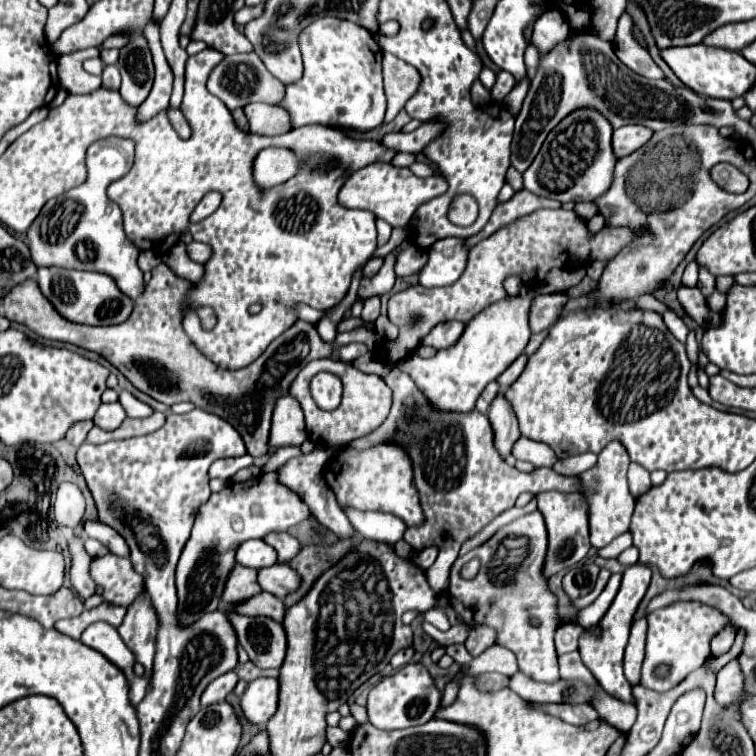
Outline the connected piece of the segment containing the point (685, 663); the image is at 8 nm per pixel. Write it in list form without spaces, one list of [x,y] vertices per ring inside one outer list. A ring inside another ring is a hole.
[[[675,602],[671,606],[659,608],[647,616],[647,648],[645,648],[645,660],[641,668],[641,686],[667,692],[669,688],[677,686],[689,672],[693,672],[697,666],[705,662],[709,656],[709,642],[715,634],[719,634],[727,626],[735,626],[729,616],[725,616],[721,610],[715,610],[713,606],[701,604],[701,602]],[[659,664],[669,664],[671,672],[667,678],[655,678],[653,670]]]

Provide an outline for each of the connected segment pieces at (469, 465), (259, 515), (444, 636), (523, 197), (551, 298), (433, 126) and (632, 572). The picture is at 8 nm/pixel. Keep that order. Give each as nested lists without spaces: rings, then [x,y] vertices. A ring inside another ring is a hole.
[[[371,352],[357,358],[355,366],[363,372],[375,372],[385,378],[393,390],[393,406],[387,422],[383,422],[375,434],[359,438],[349,446],[357,446],[361,450],[363,442],[375,442],[389,434],[389,438],[397,438],[397,442],[409,450],[409,456],[413,458],[415,486],[425,512],[425,524],[407,528],[403,540],[417,552],[427,546],[439,548],[437,560],[427,570],[427,580],[437,594],[447,588],[449,568],[459,554],[459,546],[485,528],[495,516],[513,508],[519,494],[539,494],[545,490],[583,492],[583,482],[579,478],[561,476],[551,468],[537,468],[533,474],[525,474],[507,466],[499,458],[497,450],[493,450],[493,430],[487,416],[477,414],[477,410],[473,410],[473,414],[437,414],[437,410],[429,410],[429,402],[421,398],[421,392],[413,386],[409,374],[397,366],[385,366]]]
[[[277,472],[259,474],[247,482],[231,482],[201,506],[195,526],[177,562],[177,596],[179,622],[191,624],[205,612],[221,608],[225,582],[235,566],[235,552],[245,540],[265,538],[271,532],[285,532],[307,520],[309,508],[291,488],[279,482]]]
[[[428,622],[423,623],[423,630],[434,641],[443,646],[464,643],[469,636],[470,627],[466,624],[452,626],[448,631],[442,632]]]
[[[519,190],[519,192],[513,194],[511,200],[499,202],[497,208],[493,210],[491,220],[485,224],[485,228],[483,228],[481,232],[477,232],[477,234],[465,238],[465,244],[467,244],[467,246],[475,246],[477,242],[481,242],[485,236],[493,234],[493,232],[499,230],[501,226],[513,224],[515,220],[525,218],[525,216],[529,216],[529,214],[533,214],[535,210],[541,210],[541,208],[561,208],[561,202],[551,200],[551,198],[541,198],[541,196],[529,194],[527,190]]]
[[[567,294],[535,296],[533,312],[529,312],[531,332],[541,332],[541,330],[549,328],[559,318],[565,302],[567,302]]]
[[[427,122],[410,134],[388,133],[383,137],[382,143],[393,146],[397,152],[423,151],[434,138],[445,132],[445,128],[447,124],[443,122]]]
[[[637,562],[631,564],[623,570],[623,580],[621,580],[621,588],[611,604],[611,608],[607,610],[607,614],[601,618],[601,628],[603,634],[601,636],[591,636],[589,632],[583,634],[583,638],[579,640],[579,652],[583,658],[583,664],[589,668],[589,672],[597,678],[597,682],[615,698],[623,700],[623,702],[633,702],[633,698],[629,698],[629,690],[631,684],[627,682],[627,678],[623,676],[623,650],[627,646],[627,638],[629,638],[629,630],[631,630],[631,622],[633,622],[633,614],[641,602],[641,598],[647,592],[651,580],[651,568]]]

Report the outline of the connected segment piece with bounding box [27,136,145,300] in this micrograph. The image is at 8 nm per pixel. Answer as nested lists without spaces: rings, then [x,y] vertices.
[[[117,136],[97,140],[87,148],[86,181],[81,186],[71,188],[69,192],[49,200],[27,230],[31,260],[37,268],[57,266],[107,274],[117,282],[117,288],[131,300],[137,300],[145,292],[143,272],[137,266],[139,250],[127,240],[123,232],[121,210],[107,196],[109,184],[131,170],[134,156],[135,144],[127,138]]]

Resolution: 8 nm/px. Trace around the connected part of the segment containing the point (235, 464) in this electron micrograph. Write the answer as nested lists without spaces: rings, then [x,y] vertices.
[[[249,454],[241,456],[241,458],[225,458],[225,460],[217,460],[211,464],[209,468],[209,478],[223,478],[229,480],[237,470],[247,468],[253,464],[253,458]]]

